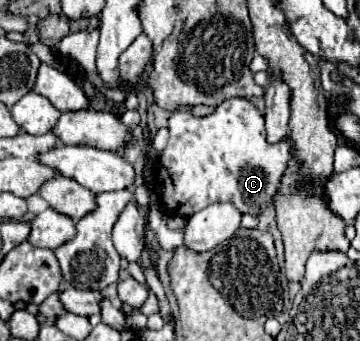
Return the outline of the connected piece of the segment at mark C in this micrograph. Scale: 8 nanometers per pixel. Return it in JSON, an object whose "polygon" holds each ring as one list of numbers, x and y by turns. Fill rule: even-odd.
{"polygon":[[230,98,222,102,210,116,196,118,188,110,176,110,168,120,170,140,160,156,160,194,162,204,170,214,186,216,204,210,206,206,214,202,232,202,242,214,260,214,264,206,272,204,272,196,278,190,280,178,286,170,286,164,290,160,290,142,284,138,278,144,266,142,266,130,264,130,264,116,254,108,250,100,244,98]]}

